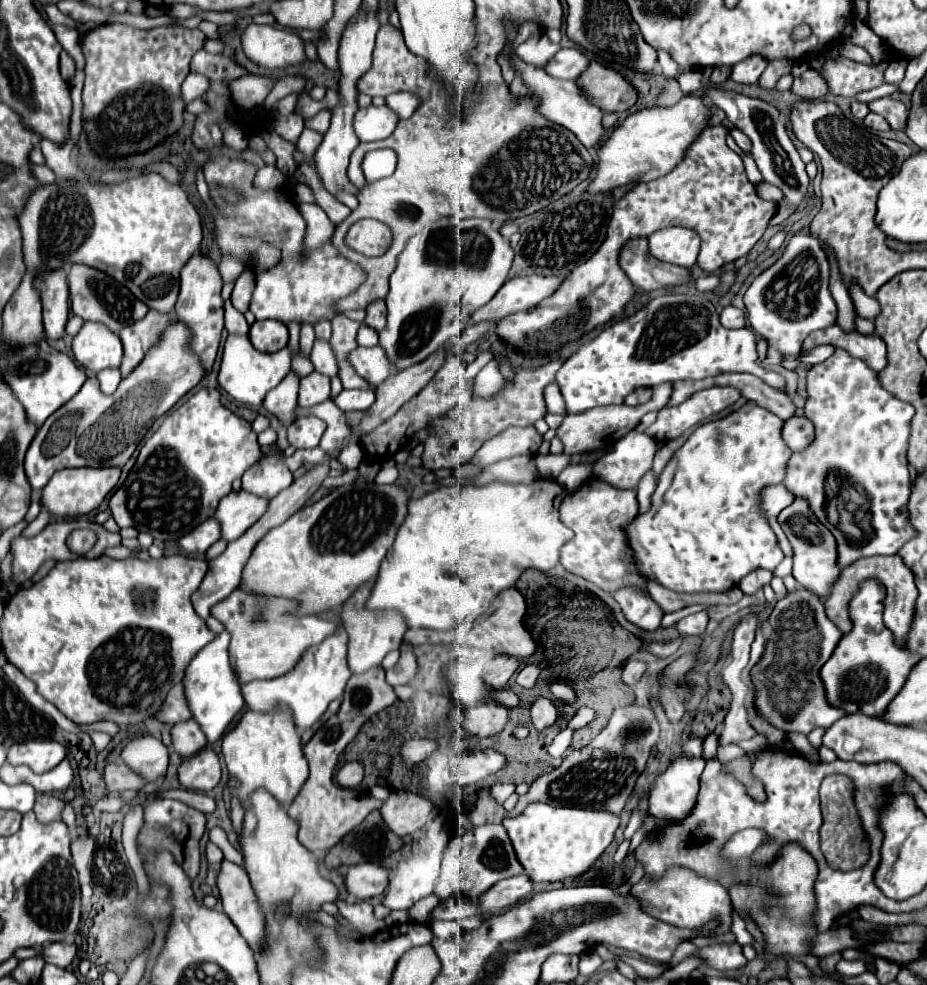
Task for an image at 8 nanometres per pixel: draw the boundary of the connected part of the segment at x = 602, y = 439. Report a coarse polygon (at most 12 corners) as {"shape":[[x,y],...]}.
{"shape":[[673,385],[647,403],[605,405],[565,415],[557,429],[568,454],[613,445],[649,411],[667,405]]}

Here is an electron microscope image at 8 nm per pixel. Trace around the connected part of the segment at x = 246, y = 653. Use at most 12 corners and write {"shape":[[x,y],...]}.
{"shape":[[235,589],[211,607],[241,685],[287,673],[337,629]]}

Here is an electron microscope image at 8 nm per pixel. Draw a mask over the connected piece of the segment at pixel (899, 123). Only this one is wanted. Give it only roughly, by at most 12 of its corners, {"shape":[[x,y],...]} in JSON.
{"shape":[[881,97],[869,109],[883,115],[893,131],[905,131],[909,109]]}

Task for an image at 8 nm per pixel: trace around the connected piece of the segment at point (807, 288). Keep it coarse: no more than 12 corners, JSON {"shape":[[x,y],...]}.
{"shape":[[791,237],[747,289],[767,365],[837,319],[819,241]]}

